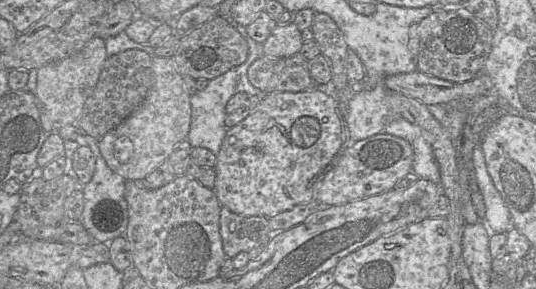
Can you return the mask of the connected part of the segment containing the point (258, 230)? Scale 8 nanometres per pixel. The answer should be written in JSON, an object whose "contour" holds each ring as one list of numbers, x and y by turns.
{"contour":[[222,207,220,234,226,257,233,258,240,252,248,252,260,240,271,236,269,218,244,217]]}

